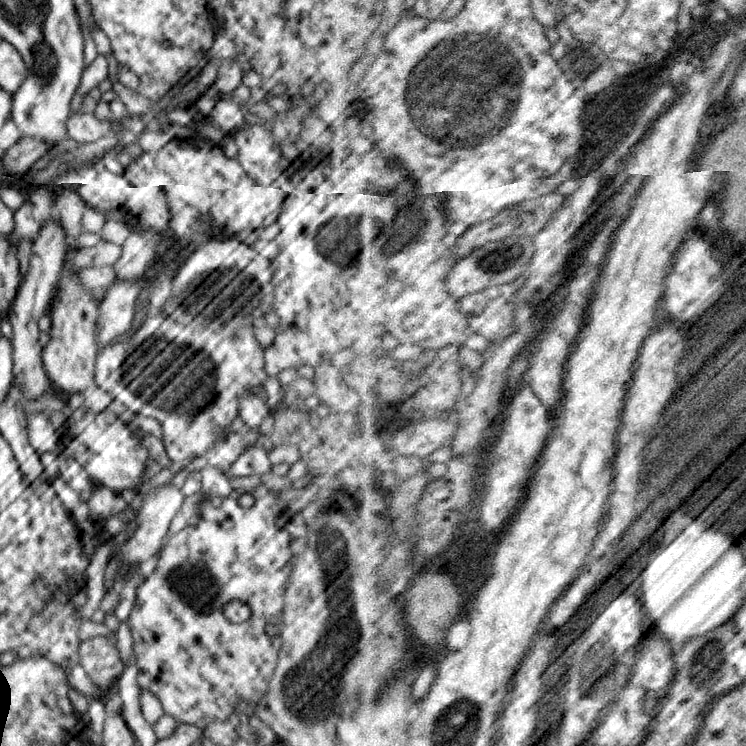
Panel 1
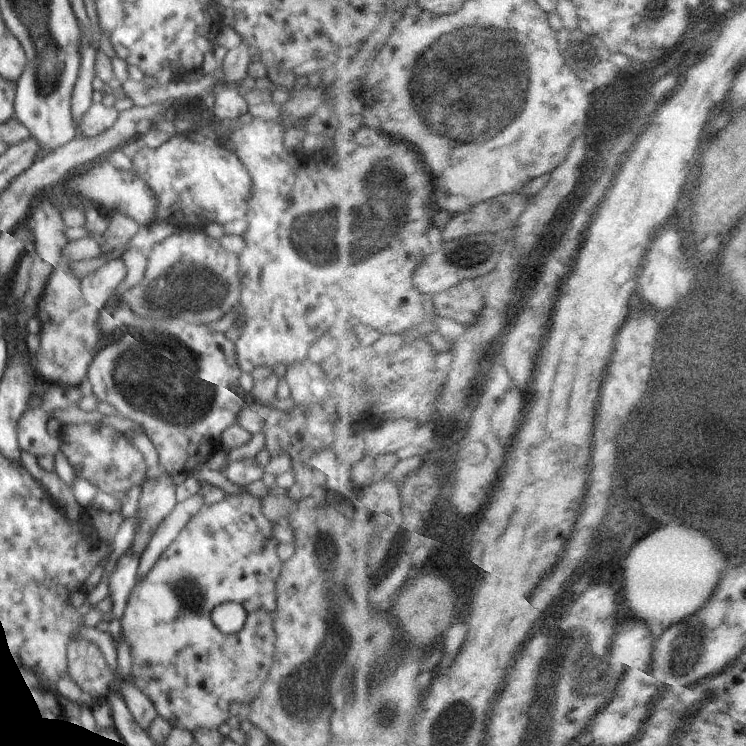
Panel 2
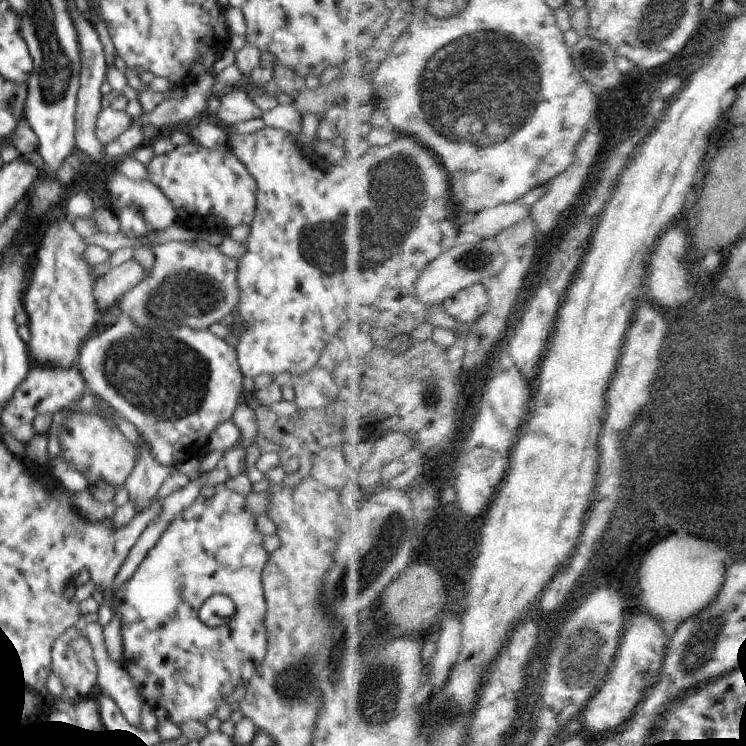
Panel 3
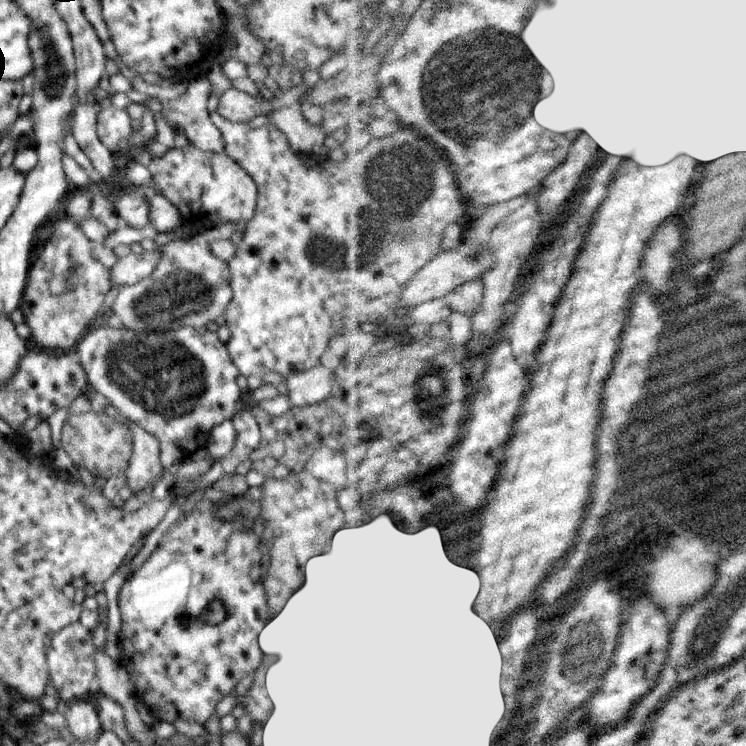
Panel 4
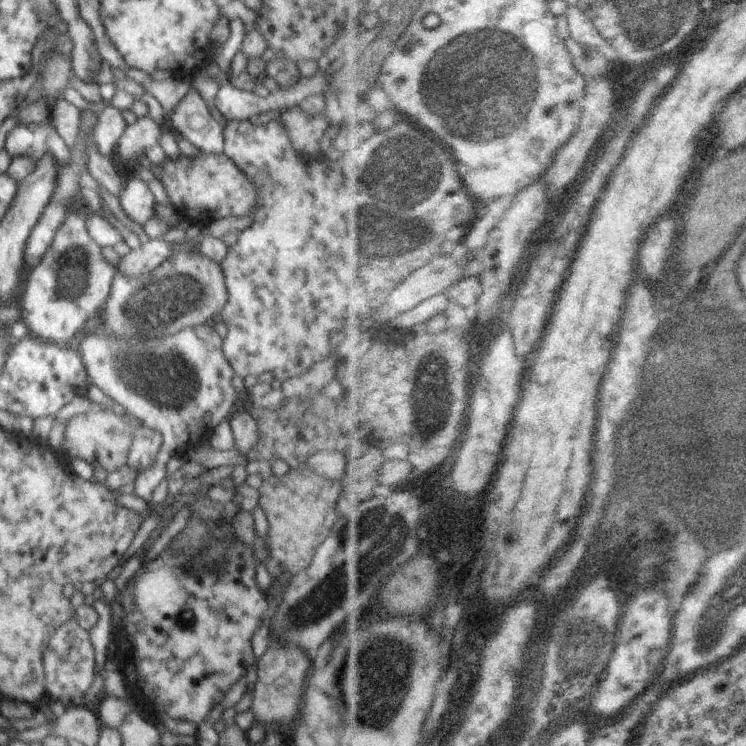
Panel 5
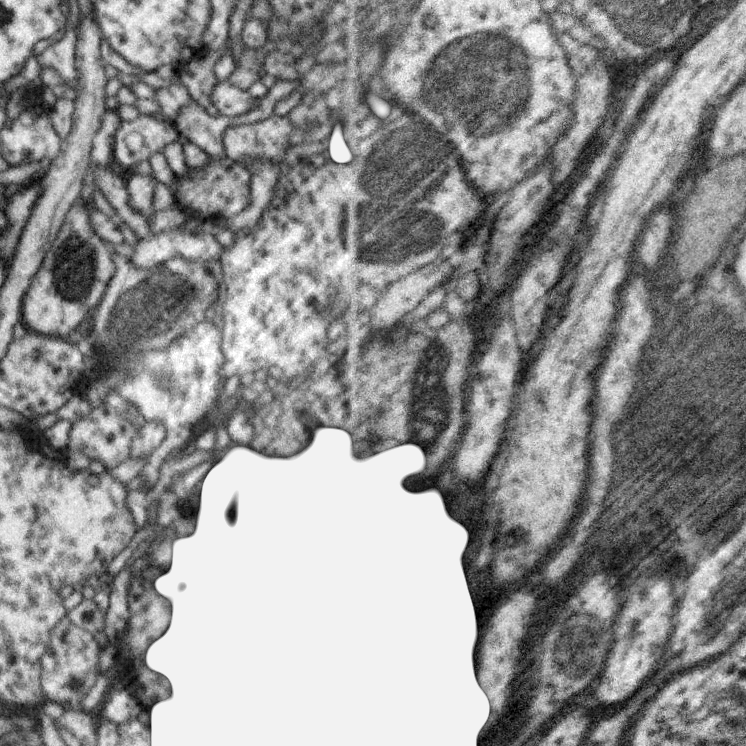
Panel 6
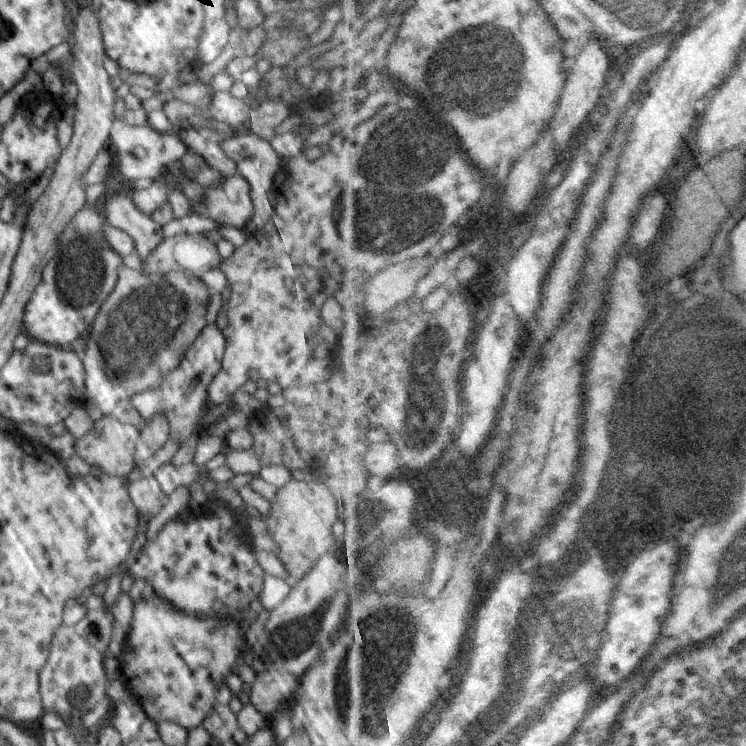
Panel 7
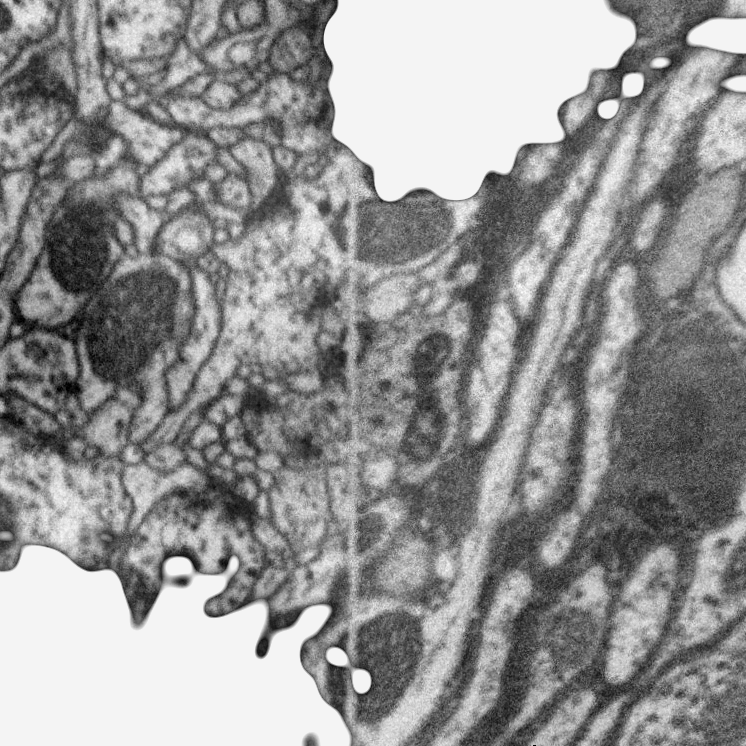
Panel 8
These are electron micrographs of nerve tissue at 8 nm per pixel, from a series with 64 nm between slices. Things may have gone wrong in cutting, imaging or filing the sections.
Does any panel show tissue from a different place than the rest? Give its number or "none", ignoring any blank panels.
none

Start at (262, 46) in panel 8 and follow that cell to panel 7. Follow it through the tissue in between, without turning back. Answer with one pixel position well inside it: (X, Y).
(238, 44)

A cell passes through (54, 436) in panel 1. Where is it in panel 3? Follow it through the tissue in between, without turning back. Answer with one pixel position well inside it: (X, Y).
(46, 391)

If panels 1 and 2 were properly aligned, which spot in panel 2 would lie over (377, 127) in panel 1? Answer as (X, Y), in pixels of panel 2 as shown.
(382, 121)

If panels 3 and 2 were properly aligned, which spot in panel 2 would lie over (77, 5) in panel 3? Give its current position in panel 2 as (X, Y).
(68, 0)

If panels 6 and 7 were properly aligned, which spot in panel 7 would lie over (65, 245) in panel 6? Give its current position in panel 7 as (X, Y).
(68, 257)

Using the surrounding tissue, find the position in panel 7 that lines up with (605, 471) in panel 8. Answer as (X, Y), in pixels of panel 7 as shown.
(602, 459)

